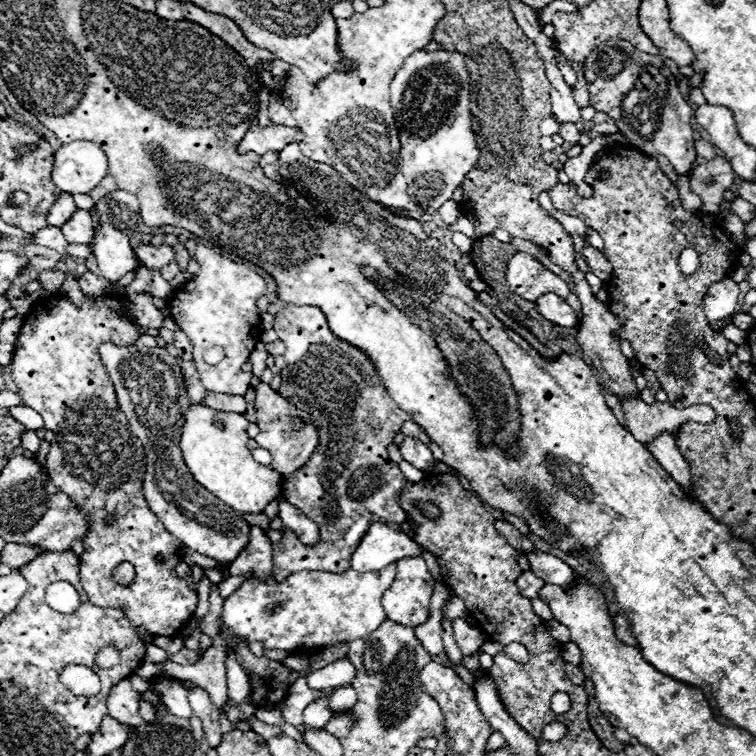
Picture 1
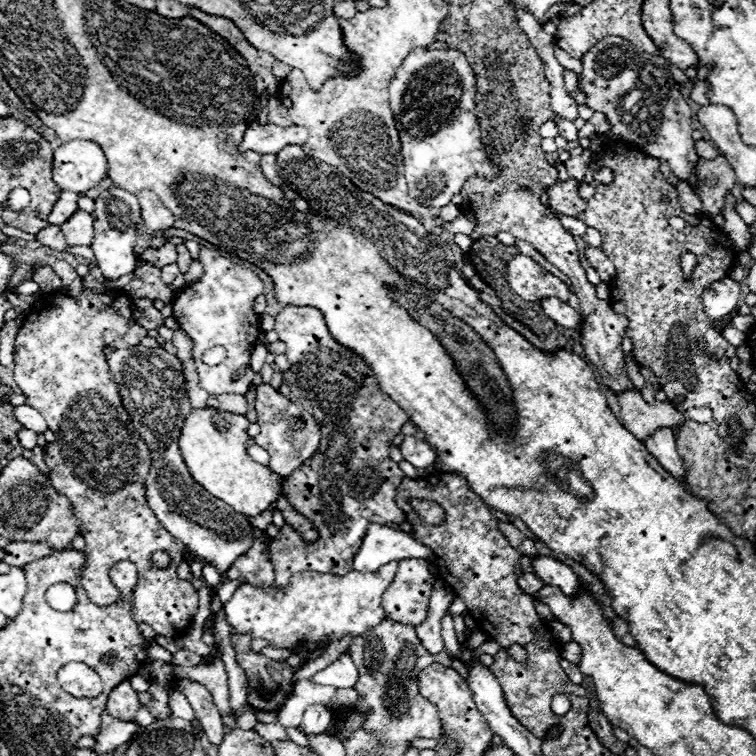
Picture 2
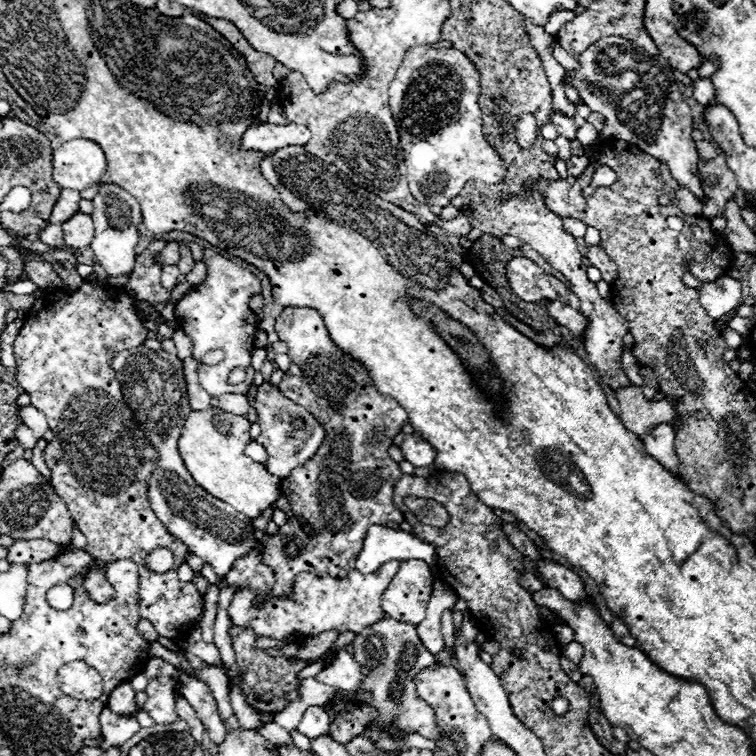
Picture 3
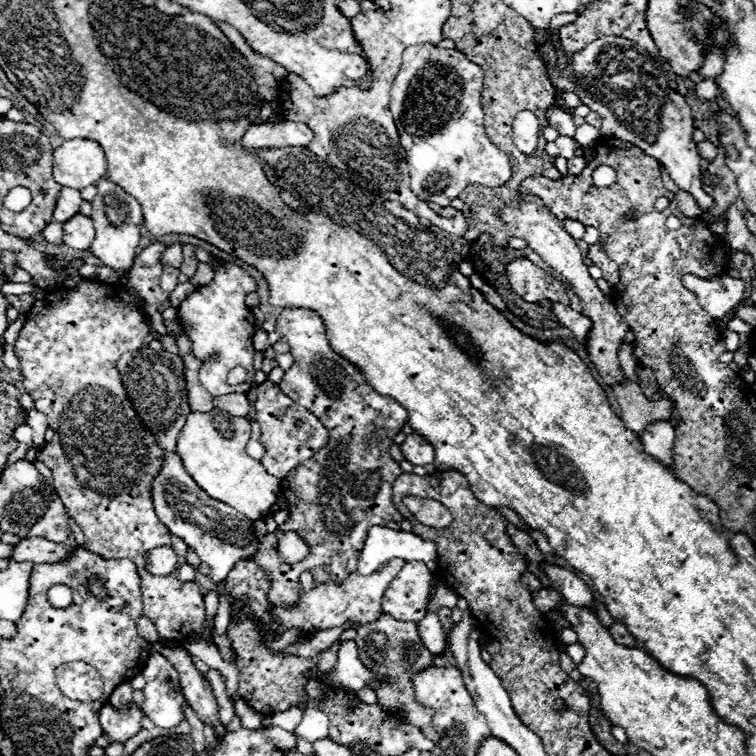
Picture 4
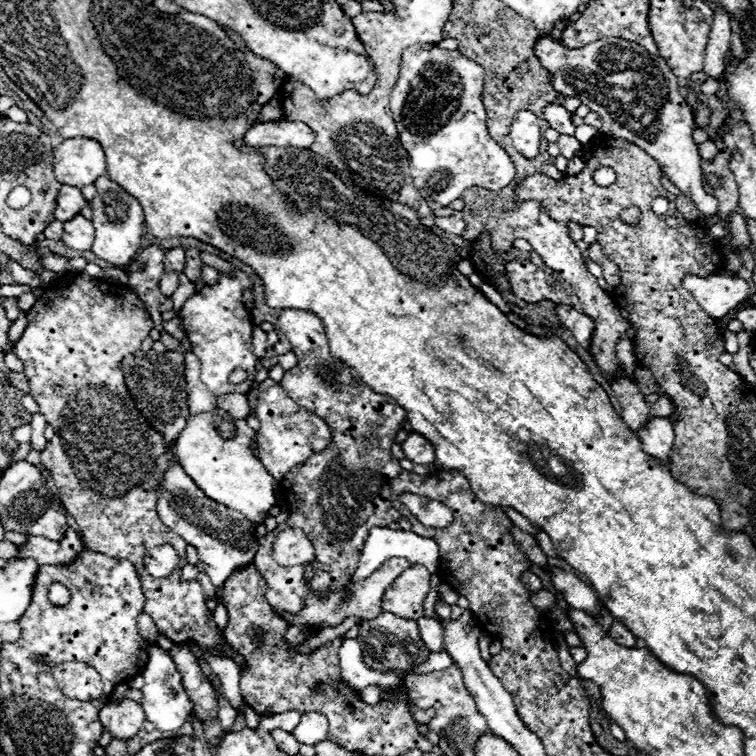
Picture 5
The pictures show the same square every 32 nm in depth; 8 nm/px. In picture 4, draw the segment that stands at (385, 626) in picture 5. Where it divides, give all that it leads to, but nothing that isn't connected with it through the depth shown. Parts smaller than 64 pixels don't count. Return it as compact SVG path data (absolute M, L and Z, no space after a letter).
M382 614L382 618L378 618L376 622L364 624L358 630L358 636L362 640L362 650L360 652L360 662L372 670L372 674L386 678L384 682L368 682L368 688L372 688L376 692L376 704L384 706L384 710L396 710L402 708L406 720L404 724L412 724L416 726L426 738L438 742L440 734L436 734L436 728L432 726L432 714L434 710L428 706L420 706L420 702L416 702L414 698L414 686L412 686L412 676L418 674L422 668L432 664L432 654L424 648L420 636L418 636L418 628L414 622L400 622L396 618L392 618L390 614Z

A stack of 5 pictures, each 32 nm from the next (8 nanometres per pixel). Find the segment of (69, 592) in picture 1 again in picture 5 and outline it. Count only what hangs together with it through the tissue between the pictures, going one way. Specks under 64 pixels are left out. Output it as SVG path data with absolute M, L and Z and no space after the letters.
M54 582L54 584L50 586L50 602L52 602L54 606L66 606L66 604L70 602L70 590L68 590L64 584Z

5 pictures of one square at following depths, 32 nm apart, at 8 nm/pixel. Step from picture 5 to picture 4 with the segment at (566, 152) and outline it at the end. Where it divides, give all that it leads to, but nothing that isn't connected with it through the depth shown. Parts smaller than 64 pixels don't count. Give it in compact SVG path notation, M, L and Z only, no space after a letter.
M558 136L556 144L558 144L558 148L560 148L560 154L558 154L558 156L562 156L562 158L566 158L566 160L570 160L570 158L574 156L574 150L576 150L576 142L574 142L572 138L564 138L564 136Z

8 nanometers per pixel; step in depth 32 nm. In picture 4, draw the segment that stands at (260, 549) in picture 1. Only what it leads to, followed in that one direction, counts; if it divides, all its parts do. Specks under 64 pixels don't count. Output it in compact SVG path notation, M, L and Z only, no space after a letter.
M254 556L246 558L246 562L236 562L236 566L232 568L232 574L228 574L228 578L222 582L222 588L230 592L232 602L236 596L248 594L248 604L250 604L248 610L264 616L264 620L270 620L264 614L268 608L266 594L270 590L270 578L268 578L268 572L256 564Z

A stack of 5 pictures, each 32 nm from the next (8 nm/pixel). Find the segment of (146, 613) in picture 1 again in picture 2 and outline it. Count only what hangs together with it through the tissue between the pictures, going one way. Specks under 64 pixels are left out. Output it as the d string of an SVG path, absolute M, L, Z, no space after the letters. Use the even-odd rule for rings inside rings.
M82 290L78 300L60 292L40 296L24 316L24 324L16 336L14 382L26 396L26 404L36 408L44 416L46 426L56 436L60 436L48 444L44 462L50 470L48 476L52 486L70 500L74 514L82 520L82 534L86 540L82 588L86 590L88 598L98 606L116 604L120 600L120 590L112 584L108 572L116 562L130 560L136 564L138 570L138 582L130 594L134 622L148 624L158 636L176 638L184 634L194 620L194 614L198 610L198 592L188 580L180 580L176 576L176 568L184 560L186 546L172 534L168 534L168 530L160 524L146 502L144 480L150 470L150 452L148 446L134 432L126 410L122 408L116 382L112 380L102 354L102 348L106 344L114 348L130 348L136 346L144 336L146 330L134 320L130 298L122 290L108 290L106 294L92 294L88 290ZM158 550L170 556L170 566L164 570L154 568L150 562L152 554Z

